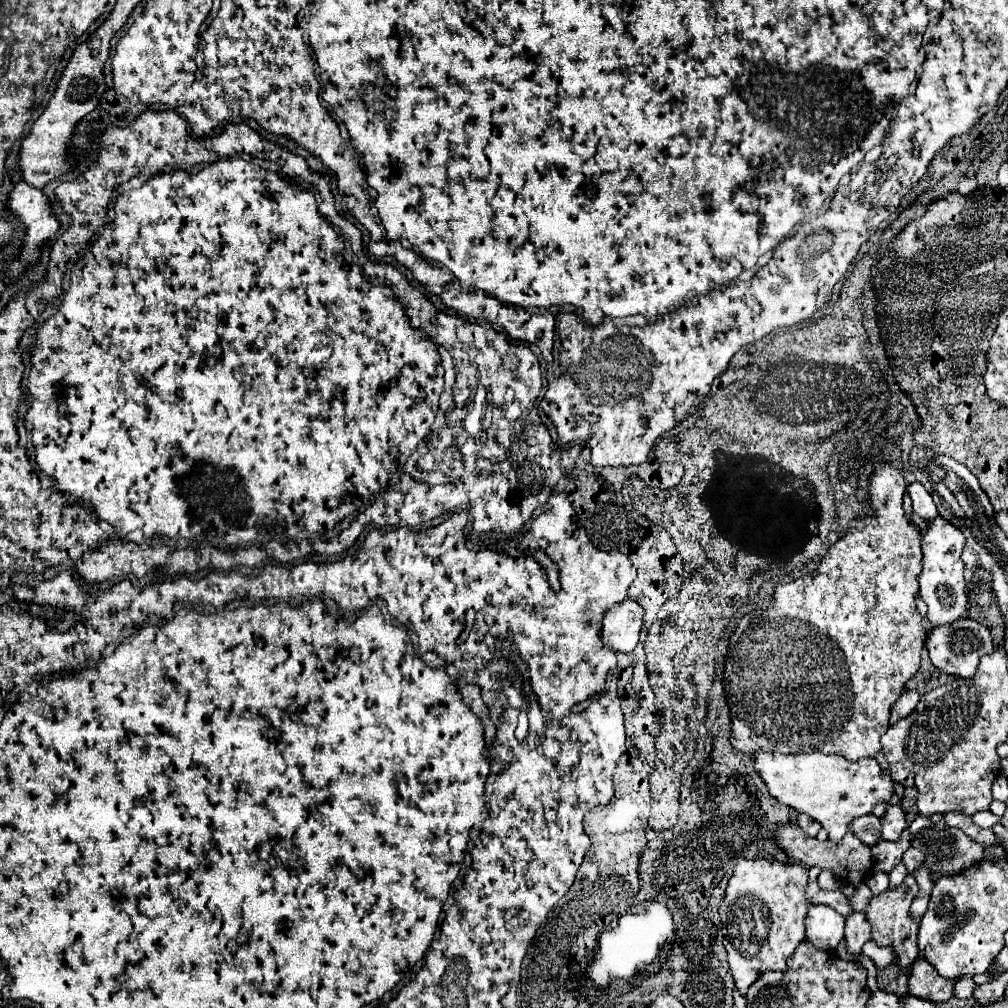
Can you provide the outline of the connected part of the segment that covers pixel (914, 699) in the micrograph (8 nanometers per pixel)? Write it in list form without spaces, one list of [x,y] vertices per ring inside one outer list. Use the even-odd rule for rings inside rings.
[[[906,690],[898,700],[896,704],[892,706],[892,714],[890,714],[890,724],[896,724],[896,720],[902,720],[906,718],[918,704],[920,700],[920,694],[916,690]]]

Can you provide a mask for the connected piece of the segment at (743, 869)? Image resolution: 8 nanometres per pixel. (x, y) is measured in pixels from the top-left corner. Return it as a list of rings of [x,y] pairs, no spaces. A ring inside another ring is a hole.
[[[752,858],[752,860],[740,860],[734,866],[734,874],[728,880],[726,896],[720,904],[720,918],[722,918],[722,932],[724,932],[724,946],[728,952],[728,964],[736,982],[736,990],[746,996],[748,988],[758,980],[758,974],[770,972],[770,970],[786,970],[786,960],[798,944],[806,938],[804,936],[804,920],[806,920],[806,898],[804,890],[808,884],[808,870],[800,864],[784,864],[772,858]]]

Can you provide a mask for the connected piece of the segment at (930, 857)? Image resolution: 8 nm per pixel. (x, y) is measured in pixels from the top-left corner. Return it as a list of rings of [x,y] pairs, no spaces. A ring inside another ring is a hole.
[[[918,814],[914,818],[914,822],[910,824],[910,834],[912,834],[912,846],[922,850],[922,854],[926,856],[924,866],[930,868],[930,872],[934,872],[934,874],[954,876],[954,874],[960,874],[962,870],[970,868],[972,864],[982,862],[982,858],[984,858],[984,844],[972,840],[962,830],[948,826],[944,820],[932,822],[930,818]]]

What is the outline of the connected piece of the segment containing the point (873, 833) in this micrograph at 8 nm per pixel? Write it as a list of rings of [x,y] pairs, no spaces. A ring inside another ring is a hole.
[[[868,814],[868,816],[862,816],[858,820],[854,820],[850,824],[850,832],[854,832],[856,838],[860,838],[866,846],[874,846],[882,834],[880,834],[880,818],[874,816],[874,814]]]

